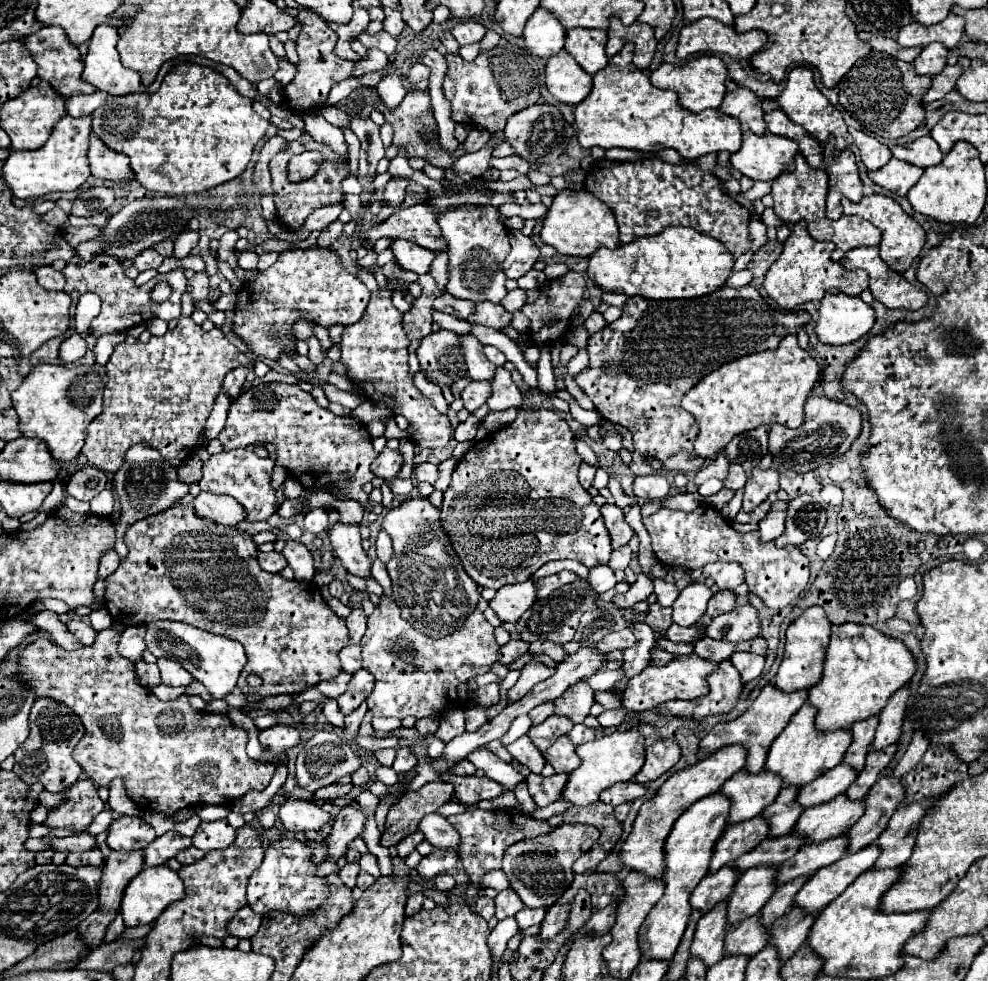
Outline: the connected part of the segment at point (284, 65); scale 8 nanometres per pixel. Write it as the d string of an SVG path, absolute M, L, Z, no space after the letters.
M280 58L278 64L280 64L280 68L278 68L278 72L274 74L274 78L284 86L284 84L288 84L288 82L294 78L294 72L297 72L297 68L290 60L286 60L286 58Z

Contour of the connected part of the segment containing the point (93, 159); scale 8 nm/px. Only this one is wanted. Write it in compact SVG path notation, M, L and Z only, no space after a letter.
M90 134L88 160L90 160L92 176L96 176L96 178L114 180L114 182L126 182L126 180L134 178L128 156L122 156L120 152L106 148L94 134Z

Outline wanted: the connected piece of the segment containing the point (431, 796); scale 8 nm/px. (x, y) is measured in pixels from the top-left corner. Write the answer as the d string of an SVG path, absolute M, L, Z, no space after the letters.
M430 782L416 792L406 792L396 804L390 806L386 818L386 830L380 838L382 846L396 846L402 838L416 832L422 816L436 812L438 806L454 796L454 786L450 782Z

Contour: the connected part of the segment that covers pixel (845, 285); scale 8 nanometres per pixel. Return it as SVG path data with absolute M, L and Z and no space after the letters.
M800 220L792 226L792 234L784 242L784 250L780 258L770 266L764 276L764 290L780 308L794 308L804 302L818 302L826 294L826 290L846 292L846 296L858 296L862 290L868 288L868 272L866 270L844 270L840 262L830 258L834 250L834 242L820 242L814 240L808 230L806 222Z

